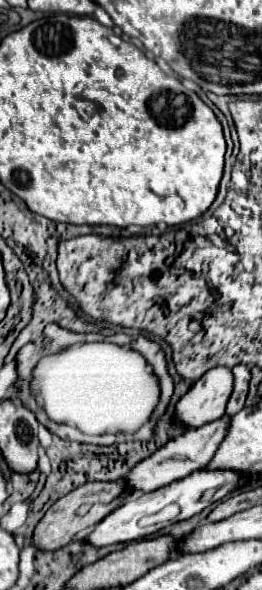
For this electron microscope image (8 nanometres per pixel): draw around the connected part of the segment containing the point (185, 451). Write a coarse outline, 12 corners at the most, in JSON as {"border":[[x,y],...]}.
{"border":[[231,418],[191,428],[139,462],[131,488],[153,492],[205,468]]}

